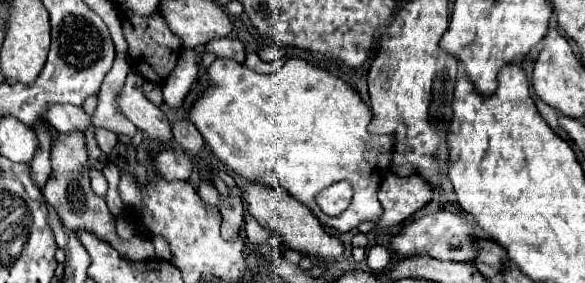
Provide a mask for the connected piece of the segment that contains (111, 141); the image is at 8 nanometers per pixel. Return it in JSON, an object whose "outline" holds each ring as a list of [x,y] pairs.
{"outline":[[[96,128],[96,130],[94,130],[94,136],[96,136],[96,142],[98,142],[98,146],[100,146],[100,150],[102,150],[104,154],[110,154],[110,150],[118,144],[118,138],[116,138],[114,132]]]}

